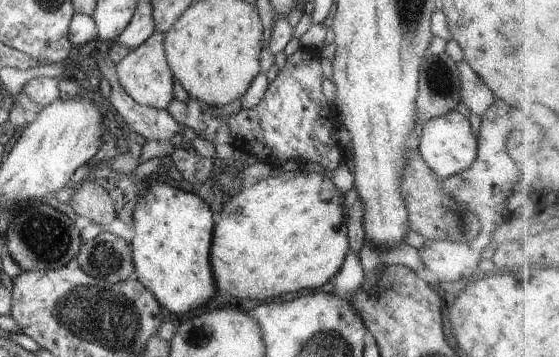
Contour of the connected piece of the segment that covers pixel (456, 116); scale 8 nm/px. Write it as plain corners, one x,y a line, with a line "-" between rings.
457,109
429,119
422,126
419,135
420,143
417,152
439,178
449,178
469,168
475,162
478,140
473,134
468,118
459,113

